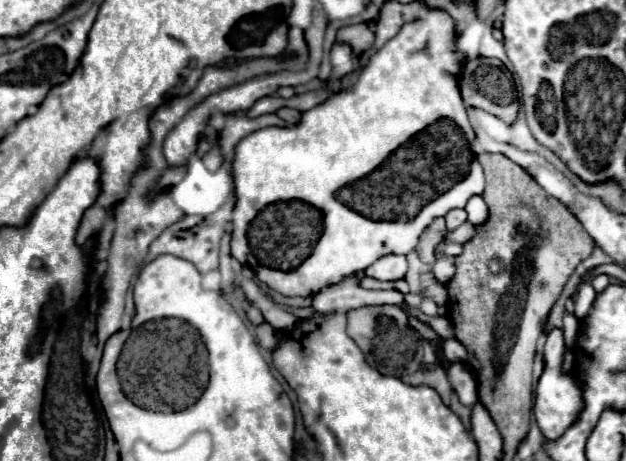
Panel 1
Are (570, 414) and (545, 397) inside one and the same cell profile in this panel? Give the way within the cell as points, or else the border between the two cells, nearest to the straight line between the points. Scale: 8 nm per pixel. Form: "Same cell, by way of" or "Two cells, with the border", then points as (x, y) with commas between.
Same cell, by way of (559, 406)

